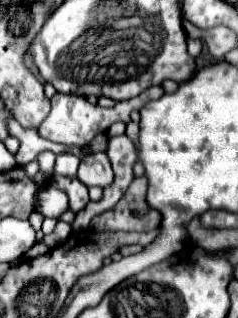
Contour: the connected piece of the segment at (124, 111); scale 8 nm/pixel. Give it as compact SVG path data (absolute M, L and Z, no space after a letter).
M153 85L149 89L145 89L143 93L139 93L137 97L129 99L129 101L117 101L115 107L99 107L99 105L91 105L85 97L79 97L79 95L63 95L63 93L55 93L53 99L51 99L51 111L49 115L43 119L41 127L39 127L39 135L49 139L49 141L55 141L55 143L63 143L63 145L85 145L87 141L91 141L97 133L101 131L107 131L115 121L129 121L129 115L133 109L141 109L145 103L153 101L153 99L159 99L163 95L163 87L161 85Z

